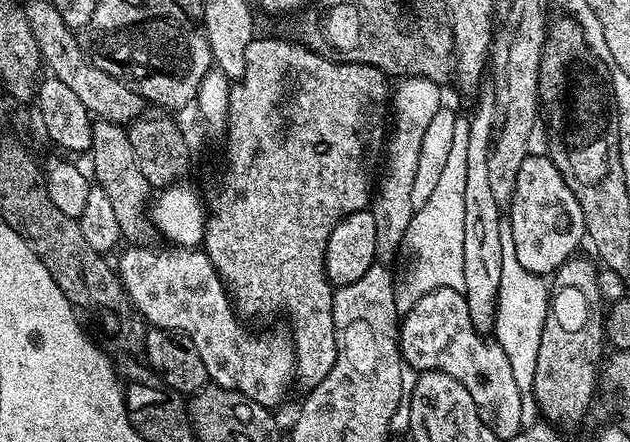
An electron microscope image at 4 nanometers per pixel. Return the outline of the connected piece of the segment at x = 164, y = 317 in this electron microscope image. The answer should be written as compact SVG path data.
M135 244L120 256L117 261L117 273L119 279L123 281L125 292L131 298L131 302L139 309L139 314L143 317L143 321L147 323L148 327L156 330L175 330L178 334L183 334L189 340L193 340L193 348L197 348L197 353L201 355L201 364L205 364L205 372L208 379L214 385L221 388L229 388L233 392L237 392L241 396L245 396L249 400L253 400L257 404L266 406L268 408L276 408L287 398L287 393L291 390L291 382L296 381L295 377L295 341L291 338L290 329L283 328L283 330L263 330L258 334L255 330L246 330L242 326L240 315L237 313L230 294L227 293L227 285L221 280L221 276L217 272L217 268L213 268L213 264L209 260L206 250L202 248L166 248L167 250L146 250L148 247L143 244Z

